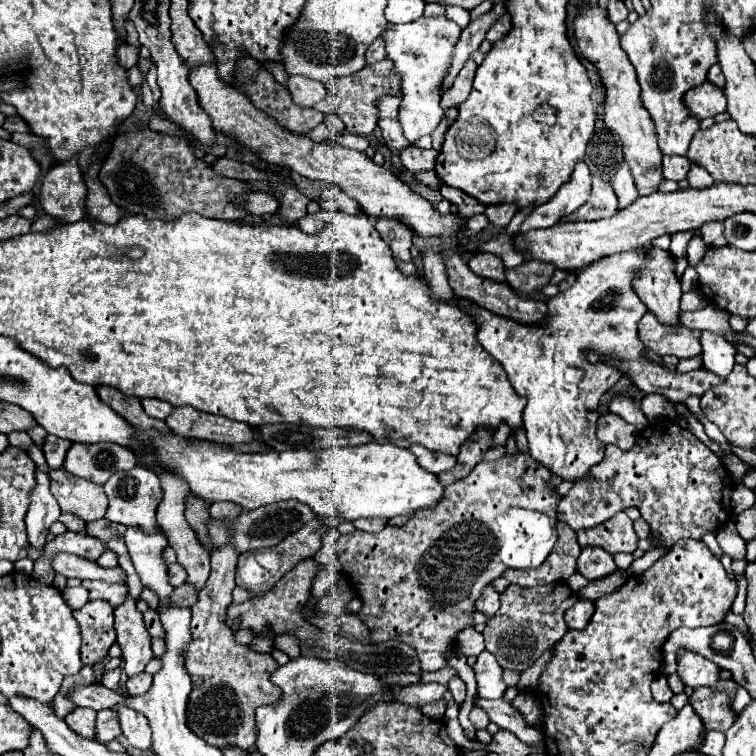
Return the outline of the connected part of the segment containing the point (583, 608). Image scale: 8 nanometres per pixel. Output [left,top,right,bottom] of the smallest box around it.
[564,599,594,629]

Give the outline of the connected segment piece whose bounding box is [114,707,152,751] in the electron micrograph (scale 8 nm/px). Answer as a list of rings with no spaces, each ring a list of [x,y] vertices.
[[[114,707],[120,715],[120,725],[122,725],[122,733],[128,739],[128,743],[136,749],[150,749],[152,741],[150,741],[150,727],[148,721],[144,719],[144,715],[136,715],[136,711],[128,709],[128,707]]]

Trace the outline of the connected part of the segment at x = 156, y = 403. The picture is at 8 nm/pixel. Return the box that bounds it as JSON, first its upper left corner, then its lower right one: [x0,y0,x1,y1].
[142,399,174,419]

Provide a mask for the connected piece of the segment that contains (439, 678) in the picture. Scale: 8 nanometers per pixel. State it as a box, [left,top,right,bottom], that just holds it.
[422,667,456,685]

